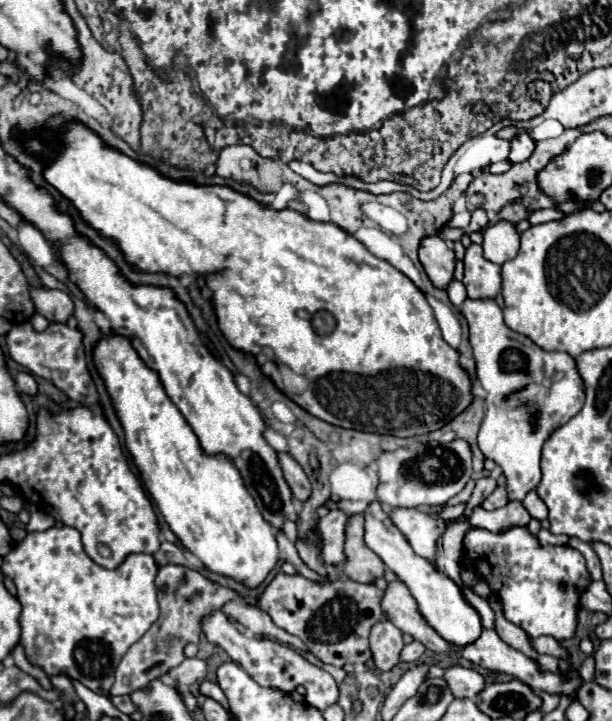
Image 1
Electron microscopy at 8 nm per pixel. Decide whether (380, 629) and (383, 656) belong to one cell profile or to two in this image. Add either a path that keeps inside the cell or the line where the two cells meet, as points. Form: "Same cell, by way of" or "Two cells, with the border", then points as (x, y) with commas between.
Same cell, by way of (374, 641)

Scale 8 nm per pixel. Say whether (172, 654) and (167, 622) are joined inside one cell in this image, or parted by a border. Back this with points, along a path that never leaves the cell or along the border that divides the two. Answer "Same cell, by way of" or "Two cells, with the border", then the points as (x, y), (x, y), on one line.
Same cell, by way of (165, 638)

